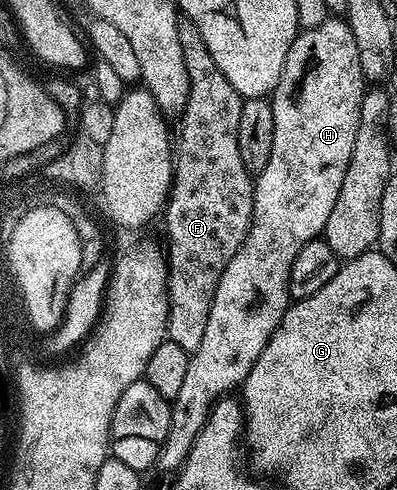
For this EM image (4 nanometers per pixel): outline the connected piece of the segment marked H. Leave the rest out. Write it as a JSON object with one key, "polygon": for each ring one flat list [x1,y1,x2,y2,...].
{"polygon":[[330,19,319,23,319,27,301,29,298,32,297,37,291,43,291,51,287,51,287,59,283,63,283,75,279,75,279,83,271,94,271,104,273,114,275,115,275,139,271,143,271,159,267,159,267,167,263,167,263,171,256,174,255,177,253,187,253,218,249,224,247,235,239,247,239,251,235,251,231,263,227,263,227,267,219,279,219,287,215,287,215,299,211,303,211,315,207,315,207,331,203,331,203,339,199,342,199,347,190,356,187,363,187,376,183,378,183,388,179,390,179,395,175,395,171,399,171,408,173,411,171,415,171,427,167,431,167,439,161,453,157,456,156,468,158,470,180,470,191,451,191,447,195,443,195,439,199,435,199,431,203,431,203,427,207,423,213,406,222,397,232,394,234,392,233,388,236,385,237,388,244,386,251,367,255,367,255,359,259,359,259,355,263,355,263,347,267,347,271,335,279,327,283,315,289,309,291,304,289,296,291,263,295,263,295,255,299,255,299,251,308,241,316,241,324,234,327,218,330,217,331,211,335,208,335,199,339,199,339,187,343,187,343,175,347,175,347,163,351,163,351,151,355,148,355,135,359,131,359,123,361,122,361,96,365,92,367,92,367,82,365,76,361,74,361,68,359,67,359,47,355,47,355,35,351,35,351,27,348,20]]}

